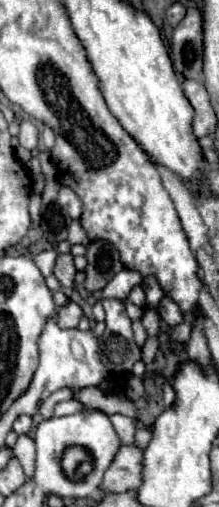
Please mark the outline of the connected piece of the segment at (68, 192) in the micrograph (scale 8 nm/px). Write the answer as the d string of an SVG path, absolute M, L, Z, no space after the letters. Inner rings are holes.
M61 188L59 190L59 204L63 206L63 210L73 218L73 220L79 220L81 216L81 200L79 196L71 190L71 188Z

